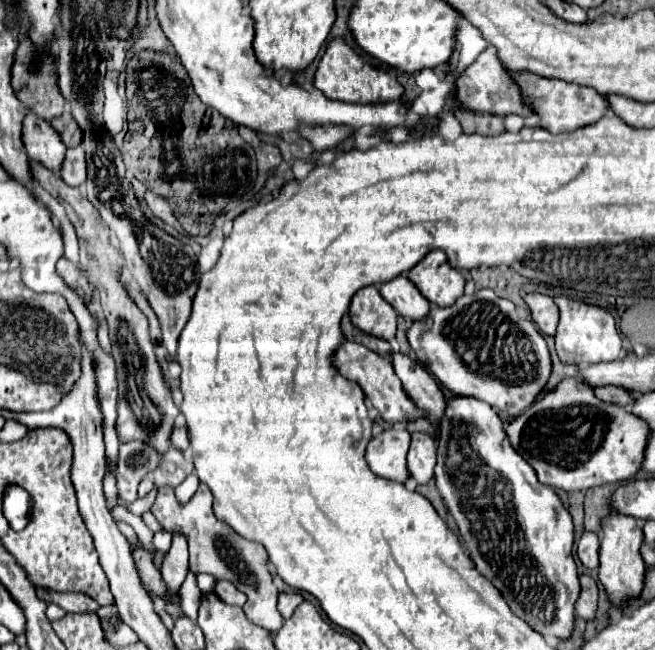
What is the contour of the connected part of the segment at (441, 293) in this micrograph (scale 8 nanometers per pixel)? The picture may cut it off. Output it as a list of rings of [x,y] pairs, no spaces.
[[[434,250],[408,272],[408,278],[418,286],[422,296],[438,306],[450,306],[464,294],[464,276],[446,262],[442,250]]]

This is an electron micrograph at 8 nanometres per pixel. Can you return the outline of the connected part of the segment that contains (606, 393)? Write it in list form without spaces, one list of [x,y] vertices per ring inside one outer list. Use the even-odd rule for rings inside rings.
[[[602,386],[602,388],[594,388],[594,394],[598,400],[602,402],[610,402],[610,404],[618,404],[622,408],[630,408],[630,402],[632,402],[632,396],[626,394],[626,390],[620,390],[616,386]]]

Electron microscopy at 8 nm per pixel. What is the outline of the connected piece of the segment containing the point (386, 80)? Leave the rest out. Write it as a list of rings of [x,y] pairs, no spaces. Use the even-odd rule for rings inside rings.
[[[336,38],[328,44],[318,70],[314,78],[314,86],[330,100],[340,100],[340,102],[350,102],[350,104],[386,104],[386,102],[396,102],[402,98],[404,88],[394,80],[390,74],[386,74],[380,68],[370,66],[364,62],[344,40]]]

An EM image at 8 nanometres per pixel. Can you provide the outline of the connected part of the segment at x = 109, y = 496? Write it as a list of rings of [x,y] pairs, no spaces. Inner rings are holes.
[[[106,472],[106,478],[104,478],[104,496],[106,496],[106,502],[108,502],[108,508],[112,510],[116,506],[116,498],[118,498],[118,492],[116,492],[116,478],[114,478],[114,472]]]

